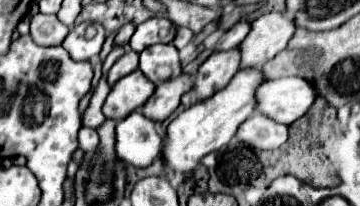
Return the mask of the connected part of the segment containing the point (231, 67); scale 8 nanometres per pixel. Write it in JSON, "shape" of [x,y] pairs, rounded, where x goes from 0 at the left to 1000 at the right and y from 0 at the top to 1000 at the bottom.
{"shape":[[[642,233],[625,252],[586,262],[553,330],[542,369],[542,456],[547,485],[569,485],[575,466],[592,466],[603,437],[625,427],[647,359],[664,340],[669,252],[664,233]]]}

